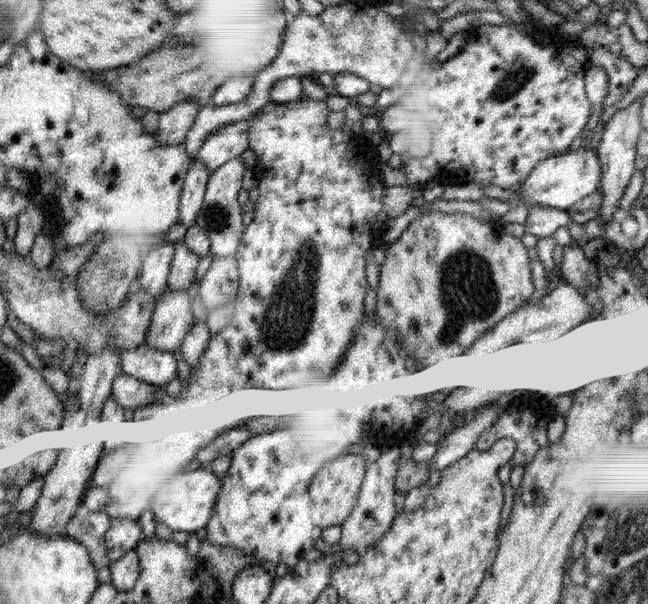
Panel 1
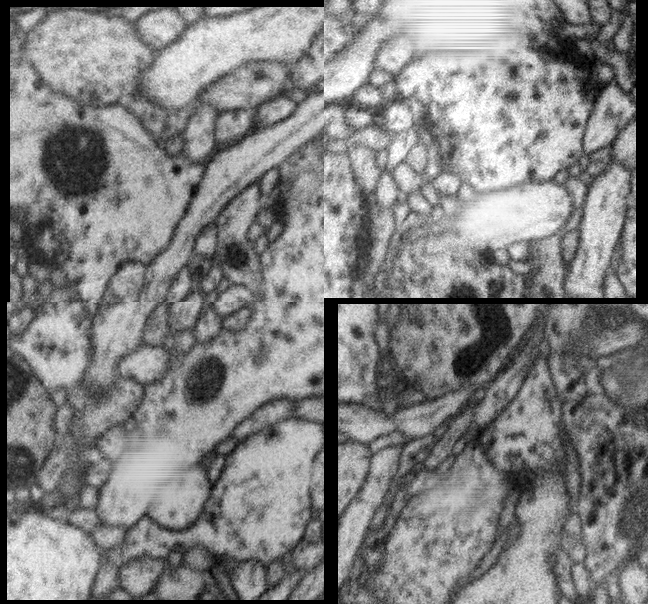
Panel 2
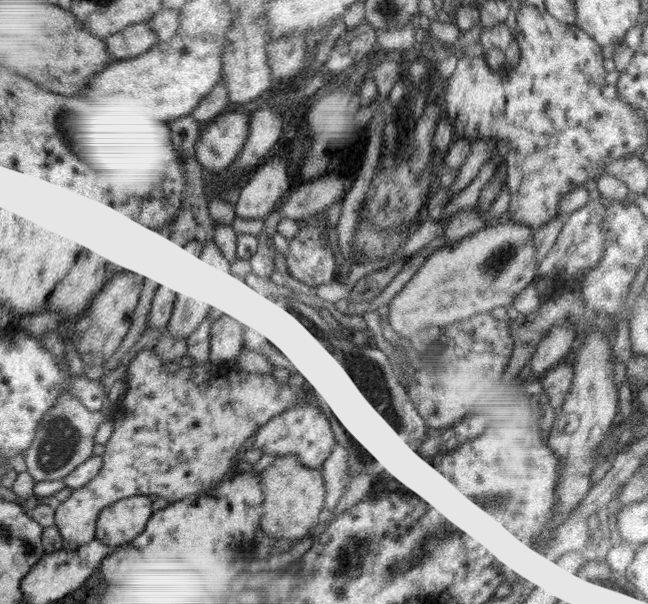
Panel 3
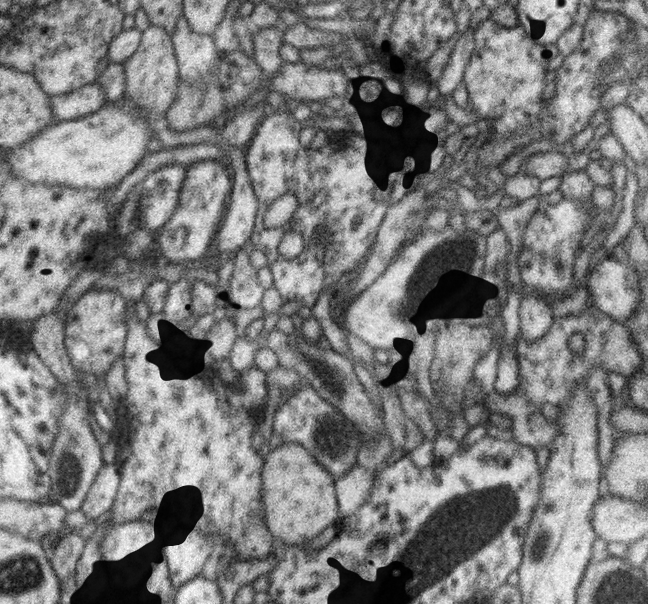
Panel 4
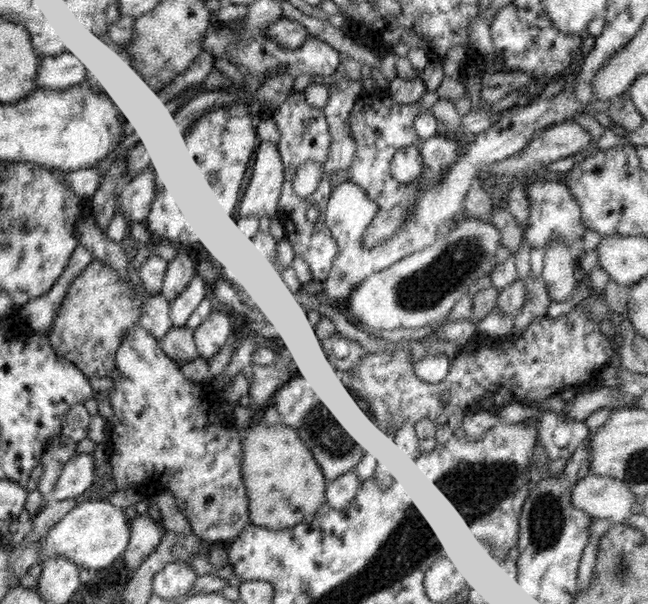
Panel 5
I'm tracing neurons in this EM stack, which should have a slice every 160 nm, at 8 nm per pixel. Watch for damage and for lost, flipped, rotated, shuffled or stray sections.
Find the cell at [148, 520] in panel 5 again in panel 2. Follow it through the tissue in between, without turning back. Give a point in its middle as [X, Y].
[139, 578]

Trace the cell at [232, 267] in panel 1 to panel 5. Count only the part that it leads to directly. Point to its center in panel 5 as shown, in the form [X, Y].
[210, 337]

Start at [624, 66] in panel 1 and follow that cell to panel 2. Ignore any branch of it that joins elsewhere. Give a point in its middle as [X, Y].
[613, 111]

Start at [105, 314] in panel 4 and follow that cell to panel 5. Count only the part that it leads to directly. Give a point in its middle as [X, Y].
[98, 309]

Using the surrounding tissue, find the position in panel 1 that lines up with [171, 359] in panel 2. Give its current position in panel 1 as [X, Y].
[164, 355]

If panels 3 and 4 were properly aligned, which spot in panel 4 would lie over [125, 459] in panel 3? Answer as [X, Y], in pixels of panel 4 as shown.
[140, 466]

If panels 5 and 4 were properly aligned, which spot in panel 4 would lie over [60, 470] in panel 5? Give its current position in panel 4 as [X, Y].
[79, 491]

